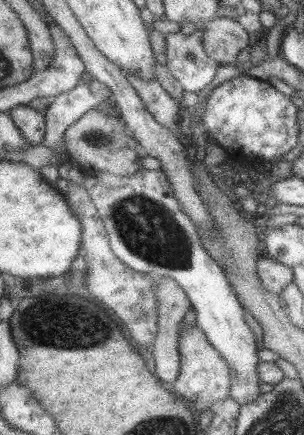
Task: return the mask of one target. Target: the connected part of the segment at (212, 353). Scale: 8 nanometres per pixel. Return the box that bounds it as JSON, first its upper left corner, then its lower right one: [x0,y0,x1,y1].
[172,324,232,414]

